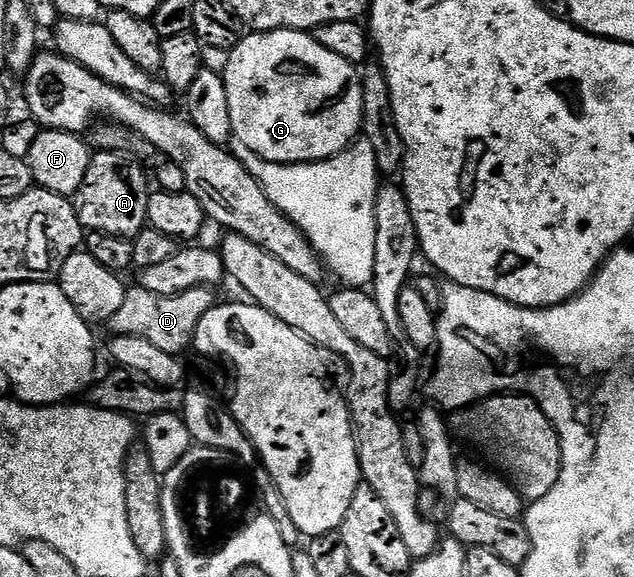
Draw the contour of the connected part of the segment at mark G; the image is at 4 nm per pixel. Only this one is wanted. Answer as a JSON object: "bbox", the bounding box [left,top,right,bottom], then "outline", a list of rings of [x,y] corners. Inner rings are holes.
{"bbox":[223,31,363,163],"outline":[[[258,31],[249,33],[241,40],[241,44],[228,52],[229,59],[223,66],[225,84],[227,85],[227,105],[231,105],[231,125],[233,126],[233,139],[238,143],[247,145],[251,153],[259,153],[269,163],[317,163],[321,159],[329,159],[344,151],[362,134],[361,118],[363,117],[363,89],[358,68],[352,63],[343,61],[331,49],[323,49],[319,41],[307,31]]]}

